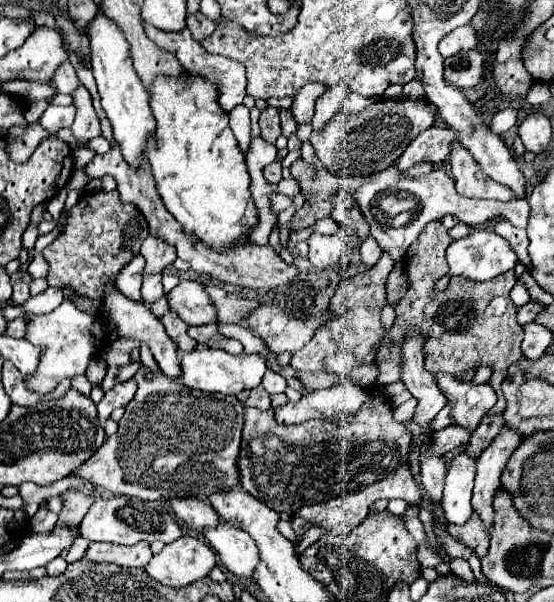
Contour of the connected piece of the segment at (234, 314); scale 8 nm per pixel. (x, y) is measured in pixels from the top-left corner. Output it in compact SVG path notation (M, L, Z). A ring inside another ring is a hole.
M208 286L206 290L208 290L210 298L214 300L214 304L218 308L218 322L244 324L246 312L252 312L254 308L258 308L258 306L264 304L260 300L248 300L248 298L230 294L230 292L222 290L220 286Z

